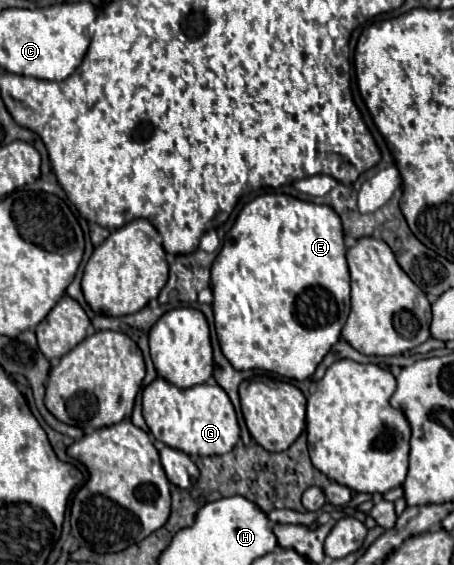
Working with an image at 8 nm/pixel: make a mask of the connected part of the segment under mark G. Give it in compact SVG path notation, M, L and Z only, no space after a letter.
M156 378L142 392L142 414L156 440L164 442L170 448L182 450L188 456L226 454L240 440L234 406L218 384L176 388L164 378Z

